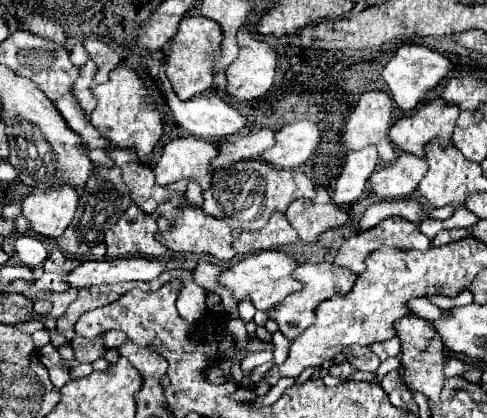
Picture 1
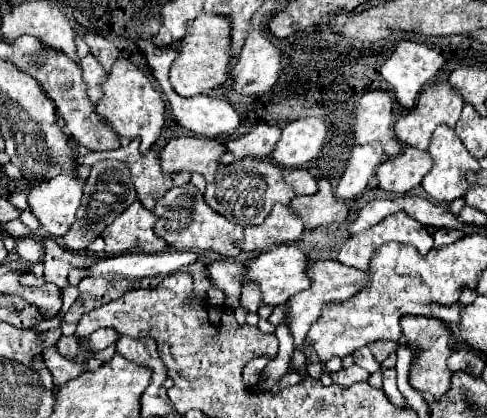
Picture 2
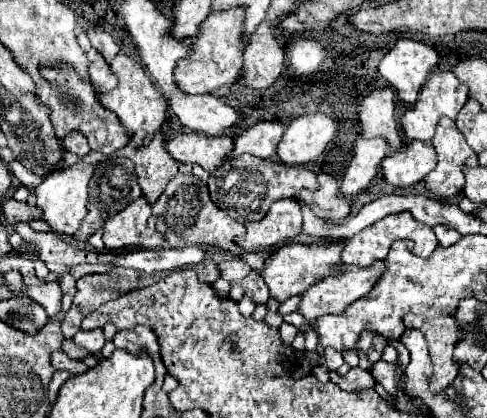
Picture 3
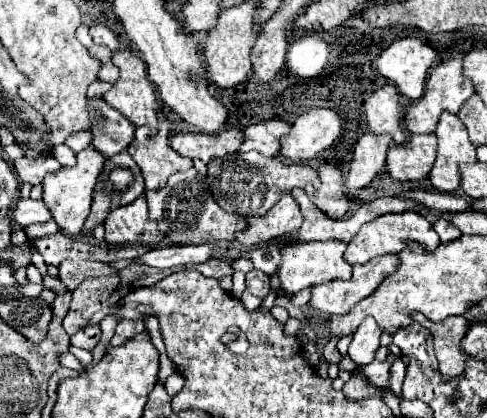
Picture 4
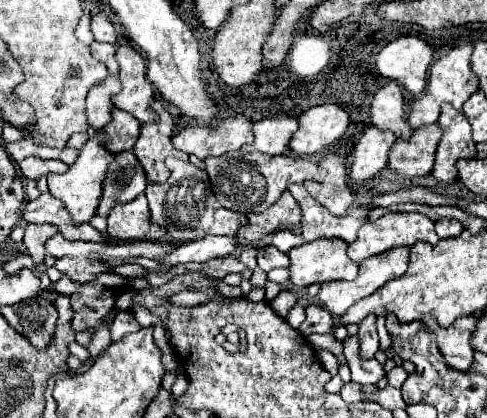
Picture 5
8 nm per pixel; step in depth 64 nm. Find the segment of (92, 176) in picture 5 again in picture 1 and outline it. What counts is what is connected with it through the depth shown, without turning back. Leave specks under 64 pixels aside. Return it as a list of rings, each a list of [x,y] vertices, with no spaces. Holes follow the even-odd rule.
[[[54,188],[48,192],[34,190],[22,200],[22,216],[30,222],[30,230],[44,238],[58,238],[72,222],[78,192],[74,188]]]

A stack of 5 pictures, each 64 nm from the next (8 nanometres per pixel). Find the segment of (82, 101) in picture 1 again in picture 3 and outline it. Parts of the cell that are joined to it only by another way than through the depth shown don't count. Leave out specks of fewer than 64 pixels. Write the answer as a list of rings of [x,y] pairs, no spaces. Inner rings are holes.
[[[92,48],[86,56],[88,56],[90,82],[96,84],[96,96],[112,90],[116,86],[116,76],[112,76],[110,66],[104,62],[104,58],[98,54],[98,50]]]

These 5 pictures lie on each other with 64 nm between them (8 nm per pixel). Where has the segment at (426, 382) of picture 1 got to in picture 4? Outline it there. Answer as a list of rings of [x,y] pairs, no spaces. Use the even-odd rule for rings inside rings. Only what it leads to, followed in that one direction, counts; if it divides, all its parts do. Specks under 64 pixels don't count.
[[[416,314],[416,316],[412,316],[412,322],[418,322],[420,326],[424,326],[432,334],[442,382],[448,382],[448,380],[460,376],[468,356],[464,356],[460,352],[458,344],[468,332],[468,320],[464,320],[462,316],[450,316],[448,320],[432,322],[426,316]]]

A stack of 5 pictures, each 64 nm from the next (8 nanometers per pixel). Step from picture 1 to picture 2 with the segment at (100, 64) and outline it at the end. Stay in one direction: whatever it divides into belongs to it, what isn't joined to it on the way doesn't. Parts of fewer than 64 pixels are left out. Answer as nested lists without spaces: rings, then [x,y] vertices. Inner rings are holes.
[[[86,34],[84,42],[88,44],[90,54],[104,66],[106,72],[110,72],[112,64],[118,60],[118,54],[120,54],[118,48],[112,42],[108,42],[106,38],[98,36],[98,34]]]

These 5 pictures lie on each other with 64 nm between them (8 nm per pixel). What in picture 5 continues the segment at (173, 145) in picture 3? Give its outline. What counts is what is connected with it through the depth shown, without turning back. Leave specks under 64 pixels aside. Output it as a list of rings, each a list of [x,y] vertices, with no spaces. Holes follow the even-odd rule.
[[[238,114],[234,118],[224,120],[216,128],[188,126],[172,138],[172,144],[186,154],[194,154],[200,160],[206,160],[208,156],[222,156],[226,152],[240,150],[244,144],[250,144],[250,128],[252,122]]]

